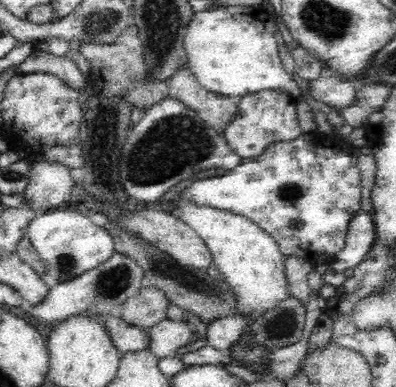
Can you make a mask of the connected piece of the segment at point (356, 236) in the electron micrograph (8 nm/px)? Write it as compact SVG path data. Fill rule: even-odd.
M361 210L349 224L345 246L334 254L328 262L329 267L335 274L343 274L345 270L354 269L365 260L376 240L377 229L373 216Z

